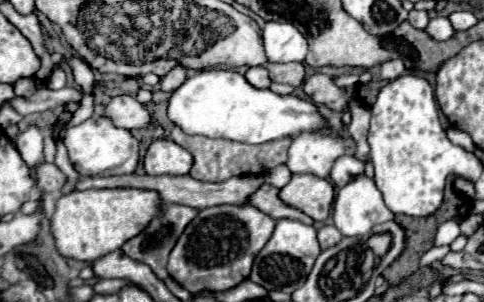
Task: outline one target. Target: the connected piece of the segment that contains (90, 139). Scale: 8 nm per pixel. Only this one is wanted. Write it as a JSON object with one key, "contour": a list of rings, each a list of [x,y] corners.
{"contour":[[[89,118],[79,126],[71,126],[63,134],[63,144],[67,146],[69,160],[81,176],[115,176],[133,174],[139,162],[139,142],[129,130],[113,126],[111,118]]]}

